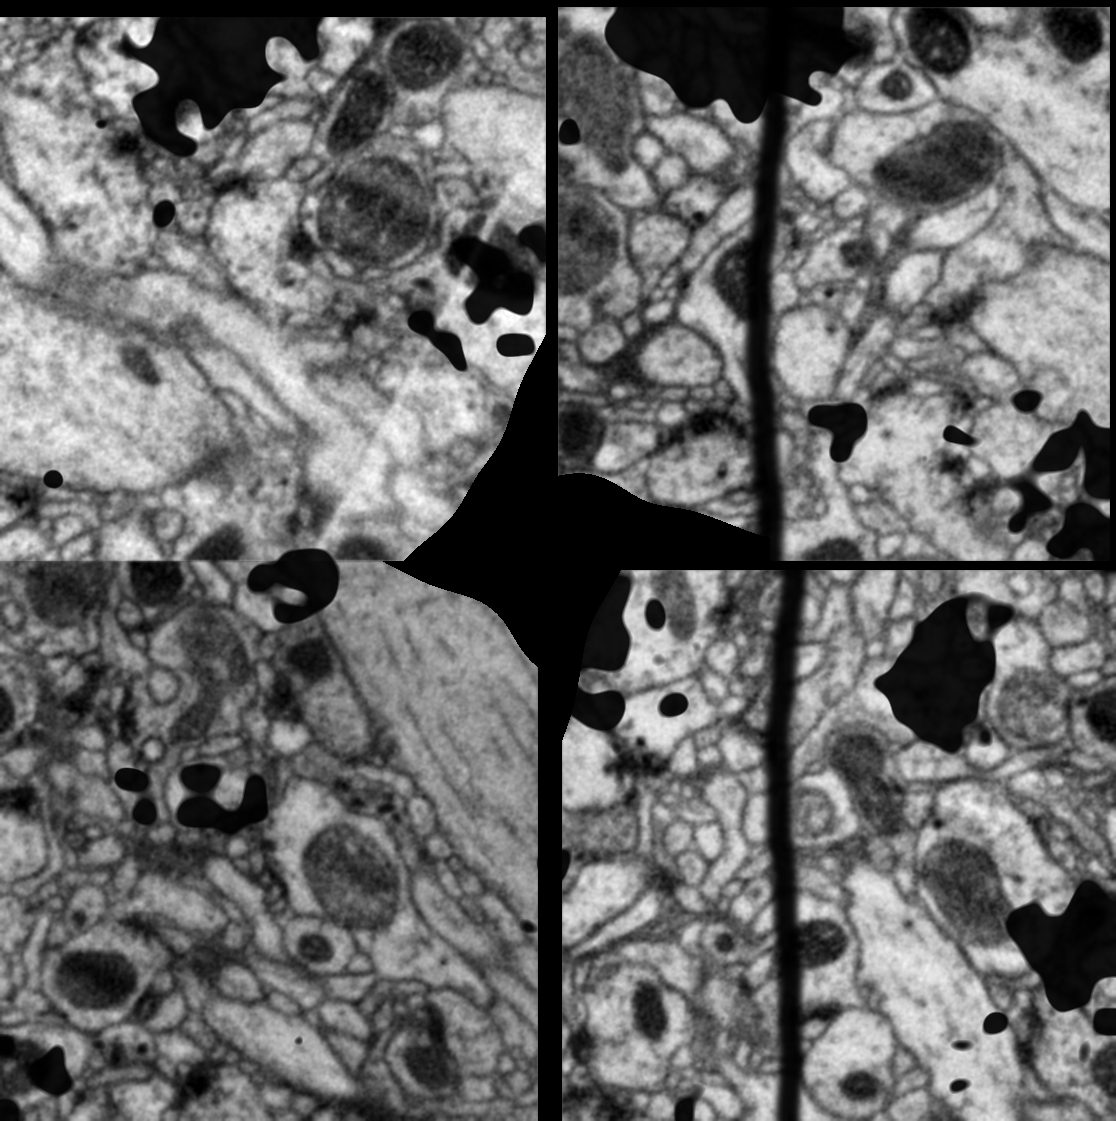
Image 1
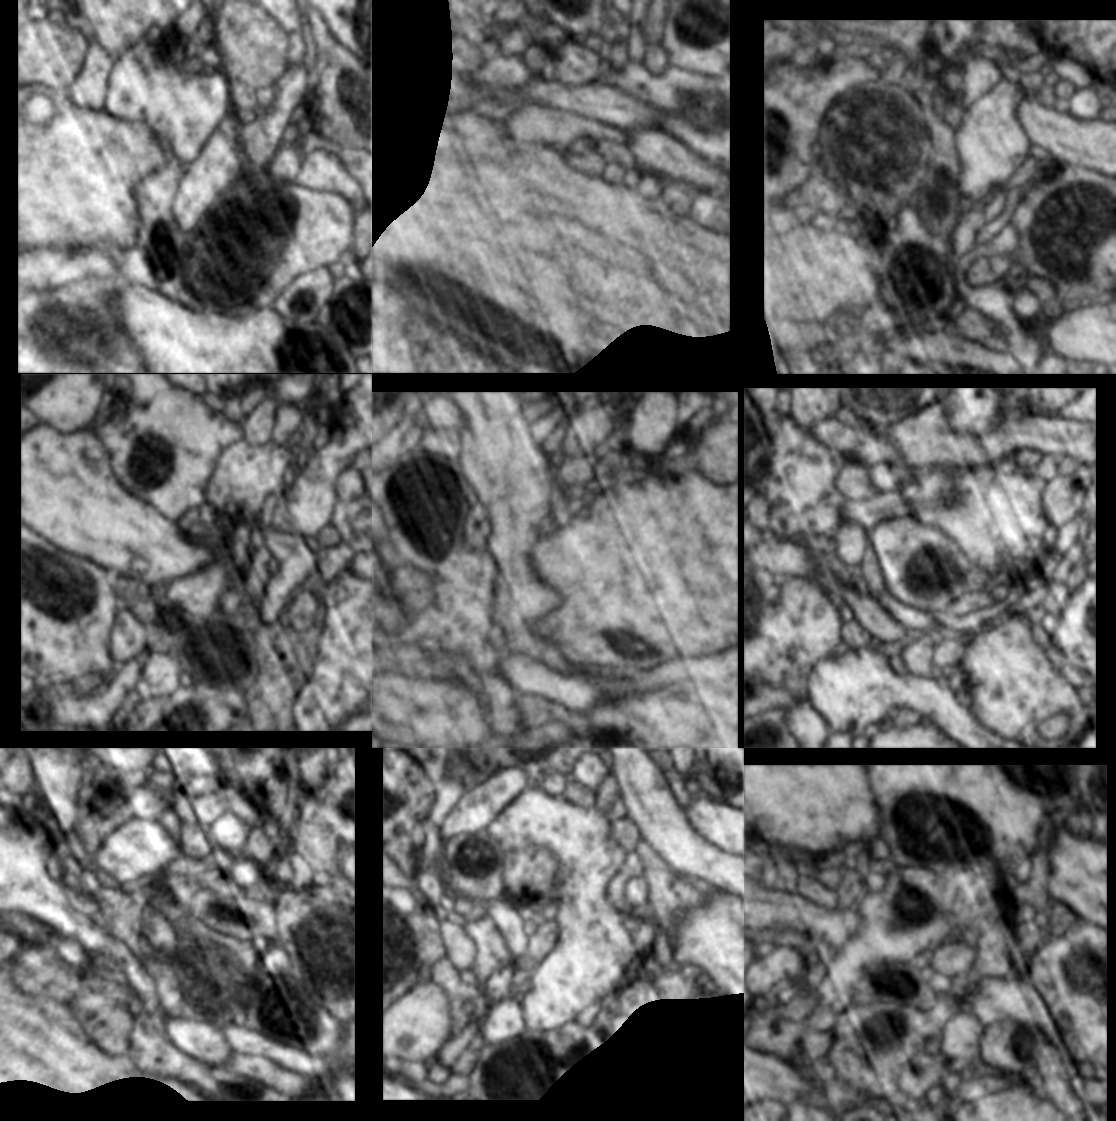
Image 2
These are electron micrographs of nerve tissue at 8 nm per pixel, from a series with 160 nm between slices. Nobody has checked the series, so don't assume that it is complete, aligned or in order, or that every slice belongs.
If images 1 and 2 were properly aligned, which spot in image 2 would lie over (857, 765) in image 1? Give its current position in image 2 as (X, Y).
(205, 641)

